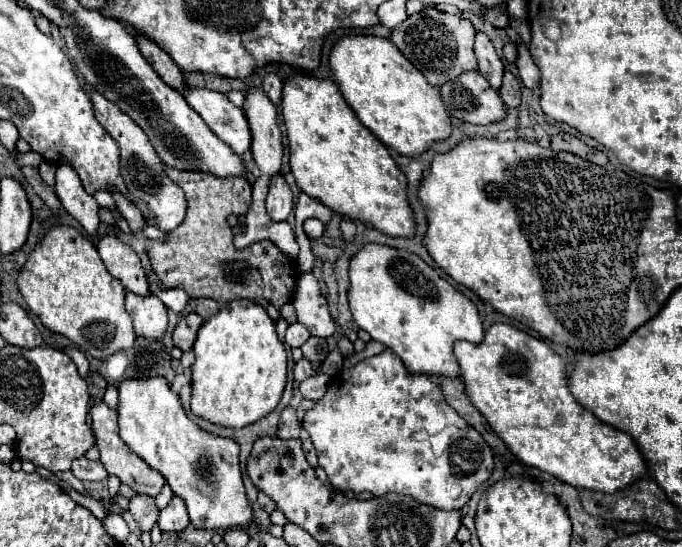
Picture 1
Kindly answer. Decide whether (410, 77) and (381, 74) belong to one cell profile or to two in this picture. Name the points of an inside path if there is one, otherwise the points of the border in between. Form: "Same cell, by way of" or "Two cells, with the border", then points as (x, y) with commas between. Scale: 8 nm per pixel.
Same cell, by way of (396, 72)

